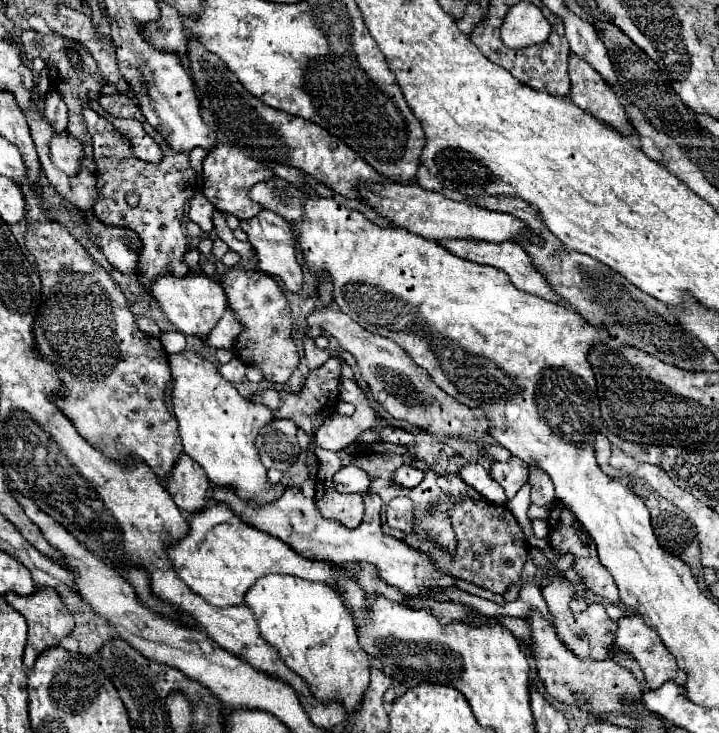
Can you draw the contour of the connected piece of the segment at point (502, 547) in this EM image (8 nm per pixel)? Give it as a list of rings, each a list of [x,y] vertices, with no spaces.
[[[394,498],[388,508],[386,508],[386,520],[388,526],[404,530],[406,544],[426,552],[436,564],[444,570],[450,572],[452,576],[460,580],[474,582],[476,586],[482,586],[490,592],[504,594],[510,586],[520,582],[522,568],[528,558],[528,542],[522,534],[522,528],[518,520],[510,514],[506,506],[500,504],[490,504],[486,500],[472,500],[472,498],[458,498],[458,500],[448,500],[448,516],[452,518],[452,528],[456,532],[456,554],[450,554],[448,550],[440,548],[434,540],[420,538],[416,534],[414,526],[414,502],[410,498]]]

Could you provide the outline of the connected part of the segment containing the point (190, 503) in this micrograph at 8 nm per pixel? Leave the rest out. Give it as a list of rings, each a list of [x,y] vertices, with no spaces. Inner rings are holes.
[[[186,454],[176,460],[168,480],[164,482],[164,488],[168,488],[172,494],[176,506],[188,514],[206,506],[208,486],[210,482],[206,480],[202,468],[198,468],[198,464],[194,464],[194,460],[190,460]]]

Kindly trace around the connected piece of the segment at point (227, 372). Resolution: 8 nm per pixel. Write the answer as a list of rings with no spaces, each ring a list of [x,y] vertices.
[[[232,358],[228,364],[220,366],[220,374],[222,374],[228,382],[232,382],[232,384],[244,382],[244,380],[246,380],[246,366],[244,366],[238,358]]]

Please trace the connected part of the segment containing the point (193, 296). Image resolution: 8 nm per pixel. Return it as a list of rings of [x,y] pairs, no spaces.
[[[166,272],[164,276],[154,278],[148,284],[148,294],[158,302],[160,310],[164,312],[164,316],[184,334],[194,334],[198,338],[206,336],[206,332],[210,332],[210,328],[214,328],[214,324],[224,316],[224,312],[228,310],[228,300],[226,294],[222,290],[222,286],[202,274],[186,274],[186,276],[172,276],[170,272]]]

